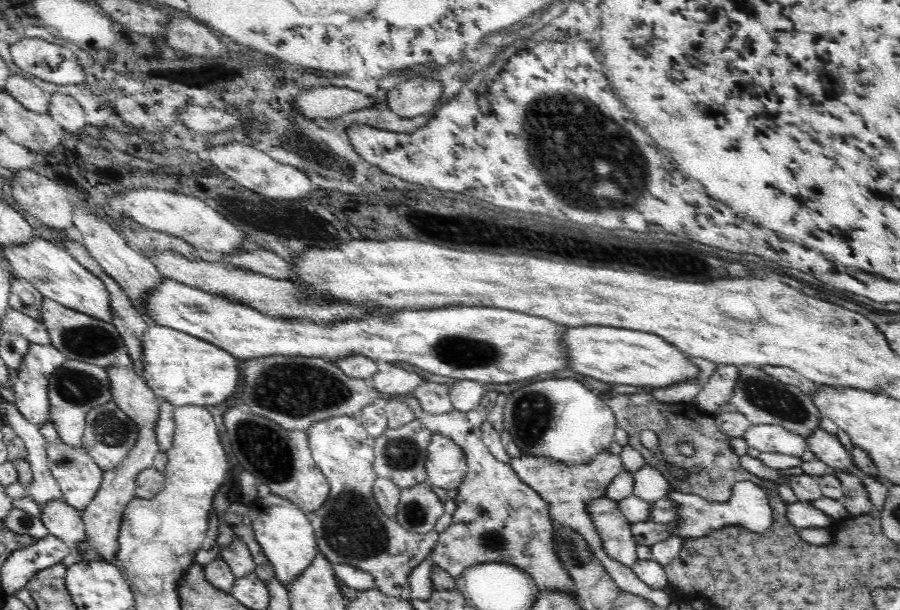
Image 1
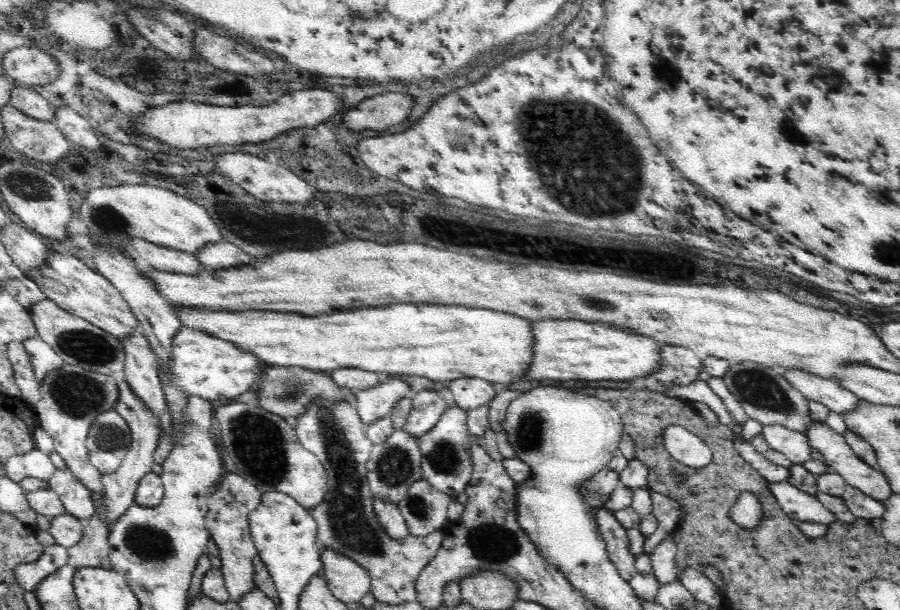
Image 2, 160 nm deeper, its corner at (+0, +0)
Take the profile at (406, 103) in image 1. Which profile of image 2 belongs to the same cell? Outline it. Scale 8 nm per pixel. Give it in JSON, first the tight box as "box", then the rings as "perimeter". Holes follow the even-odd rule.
{"box":[344,92,416,133],"perimeter":[[[384,92],[376,98],[362,100],[358,108],[344,114],[344,125],[350,129],[361,131],[366,129],[369,133],[376,133],[404,122],[416,106],[416,98],[404,92]]]}

